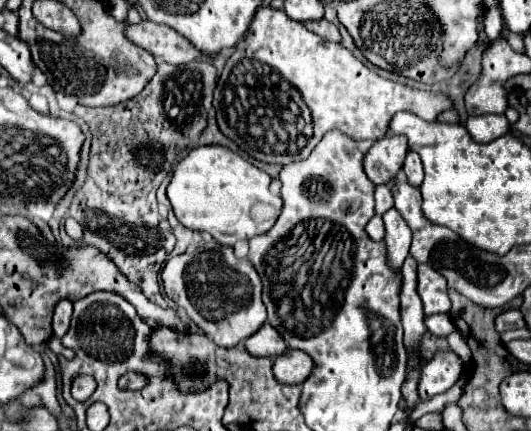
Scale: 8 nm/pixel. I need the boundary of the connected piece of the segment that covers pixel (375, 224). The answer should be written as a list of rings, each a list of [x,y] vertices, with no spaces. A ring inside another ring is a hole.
[[[374,215],[368,225],[366,225],[366,233],[374,239],[374,241],[382,241],[384,239],[384,223],[380,215]]]

